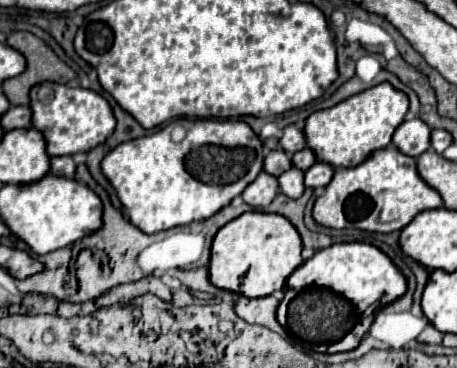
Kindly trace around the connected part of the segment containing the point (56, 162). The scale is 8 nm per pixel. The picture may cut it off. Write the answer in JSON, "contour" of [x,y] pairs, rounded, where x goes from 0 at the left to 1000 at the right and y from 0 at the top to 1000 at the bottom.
{"contour":[[[112,427],[112,470],[125,481],[164,481],[164,443],[155,427]]]}

